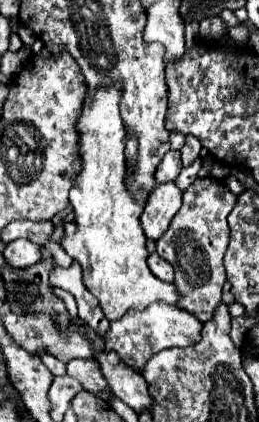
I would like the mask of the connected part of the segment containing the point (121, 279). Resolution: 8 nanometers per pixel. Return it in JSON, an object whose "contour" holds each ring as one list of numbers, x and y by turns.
{"contour":[[113,85,111,89,99,89,95,97,85,97,85,109,79,119,79,131,81,131,81,157,83,157,83,173,77,177,69,197,71,205,75,209,75,223,65,225,65,237,61,241,63,249,81,263,83,267,83,283,93,293,95,299,99,299,99,305,109,321,121,319,127,309,145,309,147,305,155,301,165,301,171,305,177,305,181,295,177,293,173,283,159,281,147,267,147,249,145,249,145,233,141,229,141,213,143,207,135,201,131,201,131,195,127,189,123,189,123,173,125,173,125,129,123,119,119,115,119,85]]}

